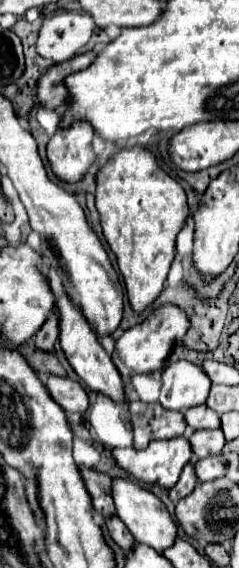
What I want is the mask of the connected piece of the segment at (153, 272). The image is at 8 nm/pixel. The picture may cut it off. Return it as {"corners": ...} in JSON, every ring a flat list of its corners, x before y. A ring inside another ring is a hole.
{"corners":[[119,151,99,173,97,177,97,193,95,193,95,205,97,211,101,213,101,227,103,235,107,239,109,249,117,257,117,267,123,275,125,289,129,303,135,313,141,313,147,309,163,291,167,273,171,269,171,263,175,259,175,239,177,233,183,229,185,219,189,217,189,205,187,205,187,195,183,187,169,177,167,173,161,173,155,157,145,151]]}

